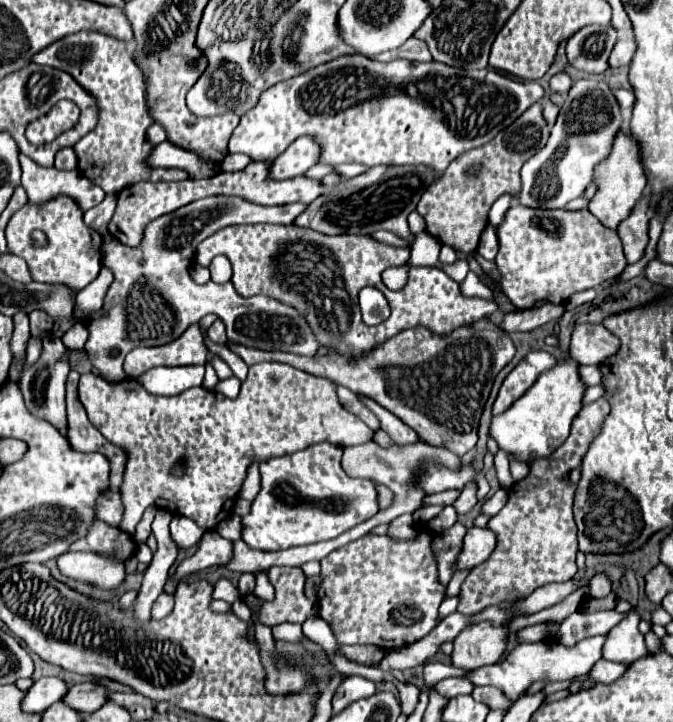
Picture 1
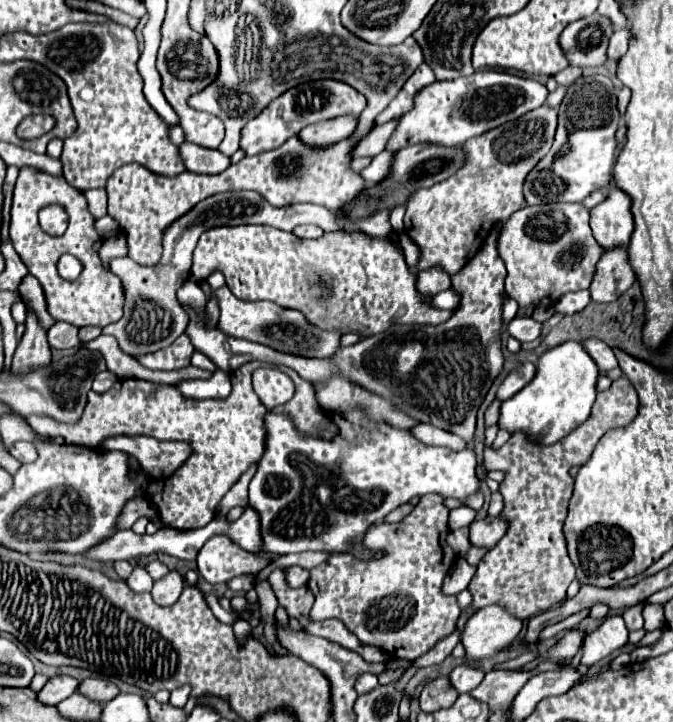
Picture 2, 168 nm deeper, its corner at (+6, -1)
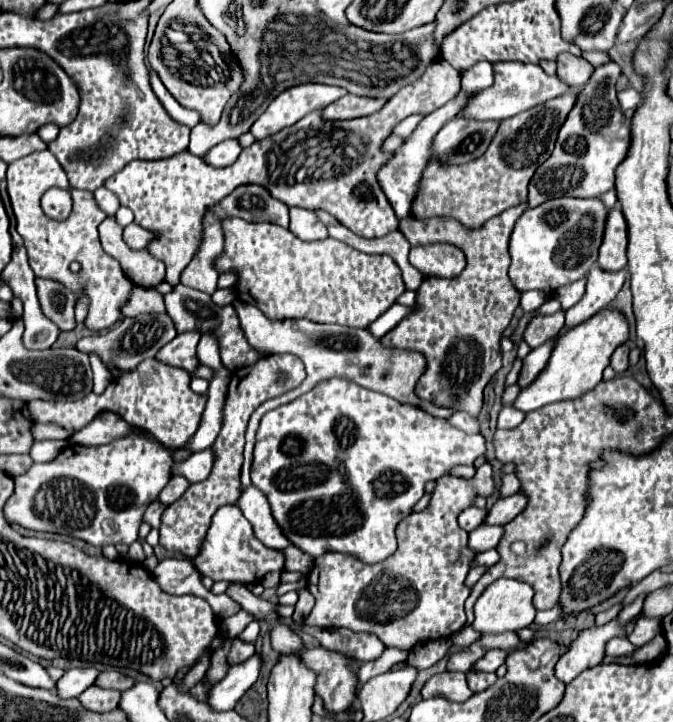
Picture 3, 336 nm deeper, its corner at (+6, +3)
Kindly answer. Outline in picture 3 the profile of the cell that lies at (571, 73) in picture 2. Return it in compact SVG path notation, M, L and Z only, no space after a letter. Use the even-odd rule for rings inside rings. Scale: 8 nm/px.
M585 51L583 57L585 57L591 65L595 65L595 67L599 67L599 65L603 65L603 63L609 61L609 53L605 53L605 51Z

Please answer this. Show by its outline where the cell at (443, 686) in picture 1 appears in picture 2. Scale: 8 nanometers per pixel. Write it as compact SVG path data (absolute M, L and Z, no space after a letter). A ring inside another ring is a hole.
M459 665L451 671L449 679L451 679L451 687L455 687L457 693L469 693L471 689L475 689L481 679L483 679L483 671L475 669L475 667L469 667L469 665Z

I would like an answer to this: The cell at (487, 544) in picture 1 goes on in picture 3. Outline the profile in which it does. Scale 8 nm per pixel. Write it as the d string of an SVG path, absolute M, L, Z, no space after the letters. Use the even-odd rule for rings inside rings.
M513 493L505 499L499 499L493 509L489 511L485 523L487 525L505 525L509 521L513 521L523 509L527 507L527 495L523 493Z

